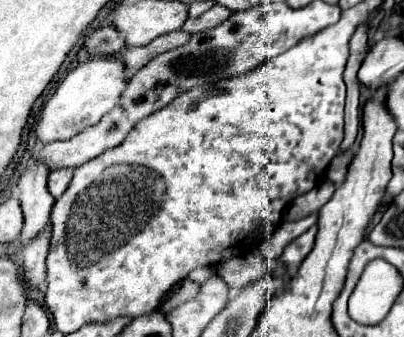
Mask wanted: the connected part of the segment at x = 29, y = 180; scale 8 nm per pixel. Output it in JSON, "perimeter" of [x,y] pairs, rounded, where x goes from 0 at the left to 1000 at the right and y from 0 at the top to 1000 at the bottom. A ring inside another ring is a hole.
{"perimeter":[[[79,487],[54,516],[50,552],[50,611],[59,635],[59,677],[50,694],[50,724],[69,724],[99,688],[124,677],[124,632],[136,591],[121,573],[116,534],[124,507],[106,487]]]}

